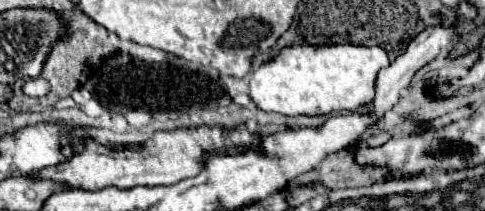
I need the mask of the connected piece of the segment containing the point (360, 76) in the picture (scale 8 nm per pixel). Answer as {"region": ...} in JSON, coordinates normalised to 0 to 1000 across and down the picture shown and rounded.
{"region":[[[596,213],[584,223],[563,280],[522,318],[513,355],[513,460],[534,517],[584,545],[674,545],[687,526],[732,526],[736,507],[761,498],[769,479],[777,336],[798,308],[802,270],[794,232],[777,213]]]}

